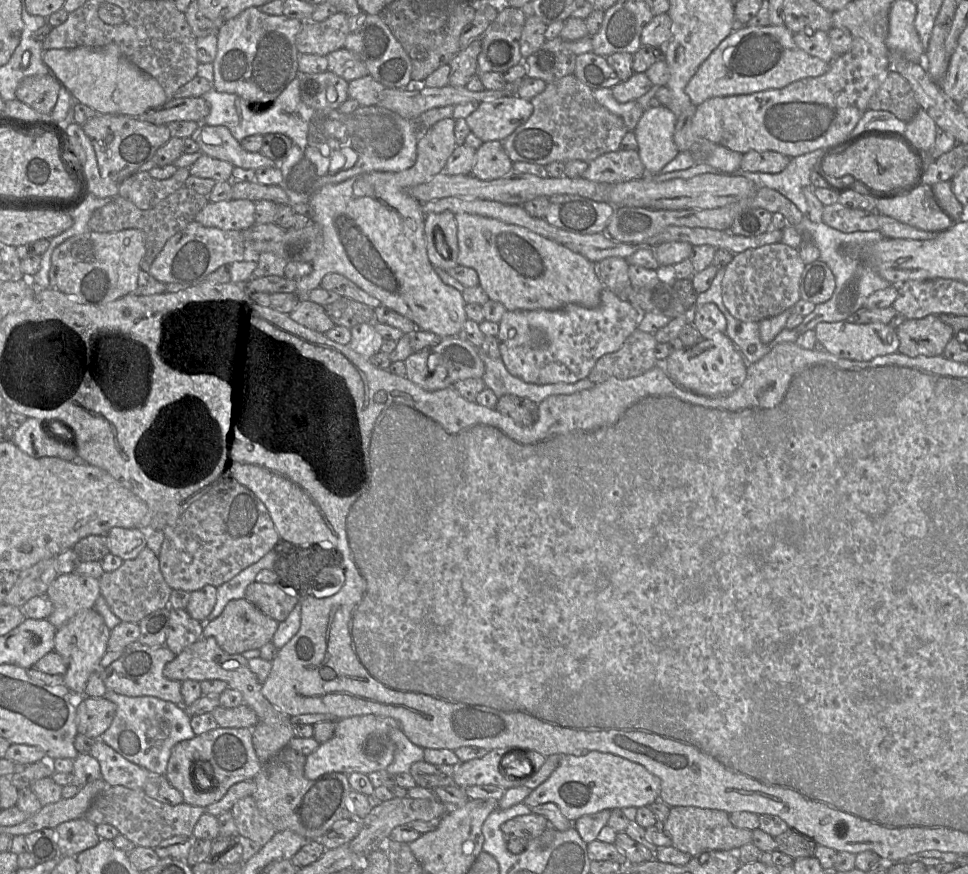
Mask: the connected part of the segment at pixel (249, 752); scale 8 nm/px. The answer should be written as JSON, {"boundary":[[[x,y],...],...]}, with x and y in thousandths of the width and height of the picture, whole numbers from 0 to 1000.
{"boundary":[[[224,832],[180,852],[170,889],[188,908],[190,919],[212,924],[228,915],[242,897],[261,892],[270,876],[260,851],[259,834]]]}

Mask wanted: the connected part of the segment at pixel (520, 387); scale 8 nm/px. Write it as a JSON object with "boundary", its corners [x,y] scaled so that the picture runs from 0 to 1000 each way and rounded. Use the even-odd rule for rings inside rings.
{"boundary":[[[496,399],[495,406],[501,418],[498,434],[502,443],[506,444],[514,455],[523,451],[529,451],[545,455],[557,462],[569,452],[591,451],[614,442],[614,438],[607,432],[594,438],[577,437],[561,441],[545,438],[528,429],[518,410],[507,410]]]}

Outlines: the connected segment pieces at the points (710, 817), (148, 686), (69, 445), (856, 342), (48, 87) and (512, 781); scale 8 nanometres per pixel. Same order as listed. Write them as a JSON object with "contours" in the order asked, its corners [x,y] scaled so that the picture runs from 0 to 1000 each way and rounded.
{"contours":[[[[717,922],[693,923],[690,936],[682,942],[693,960],[693,968],[700,973],[720,979],[730,973],[758,974],[777,963],[777,951],[758,945],[753,931],[747,927],[723,924]]],[[[140,733],[132,738],[126,749],[105,767],[105,778],[111,791],[132,797],[156,796],[189,808],[187,780],[168,772],[173,759],[182,752],[171,738],[156,740]]],[[[29,478],[18,491],[12,506],[25,518],[34,523],[59,523],[71,529],[81,527],[80,516],[74,505],[69,506],[68,500],[62,501],[55,497],[53,485],[46,485],[37,478]]],[[[875,366],[849,368],[841,378],[854,403],[867,410],[898,413],[906,407],[926,404],[929,399],[929,386],[926,376],[914,370],[882,371]]],[[[54,84],[30,87],[25,89],[18,100],[17,113],[42,130],[53,132],[62,100],[62,94]]],[[[519,855],[505,858],[499,866],[475,872],[469,875],[469,897],[479,902],[489,898],[512,898],[520,903],[540,899],[544,888],[536,890],[527,886],[535,886],[539,873],[530,875],[531,880],[518,881],[517,872],[522,860],[542,859],[533,855]]]]}

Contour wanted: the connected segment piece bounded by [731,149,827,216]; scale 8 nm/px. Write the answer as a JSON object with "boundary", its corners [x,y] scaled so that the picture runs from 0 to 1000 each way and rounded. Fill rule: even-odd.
{"boundary":[[[844,170],[840,174],[817,181],[815,189],[806,198],[779,198],[761,195],[755,200],[768,201],[778,207],[783,214],[793,214],[809,222],[818,230],[833,247],[836,236],[830,216],[838,212],[838,198],[841,190],[854,170]]]}

